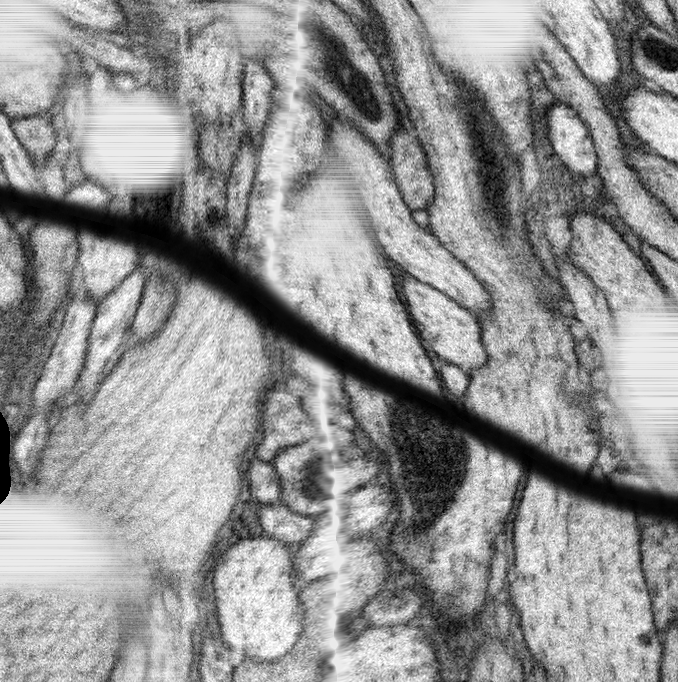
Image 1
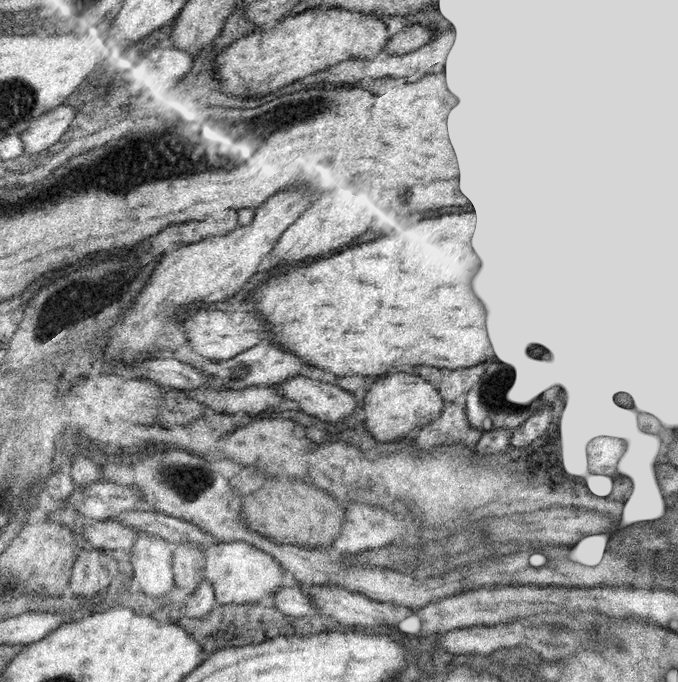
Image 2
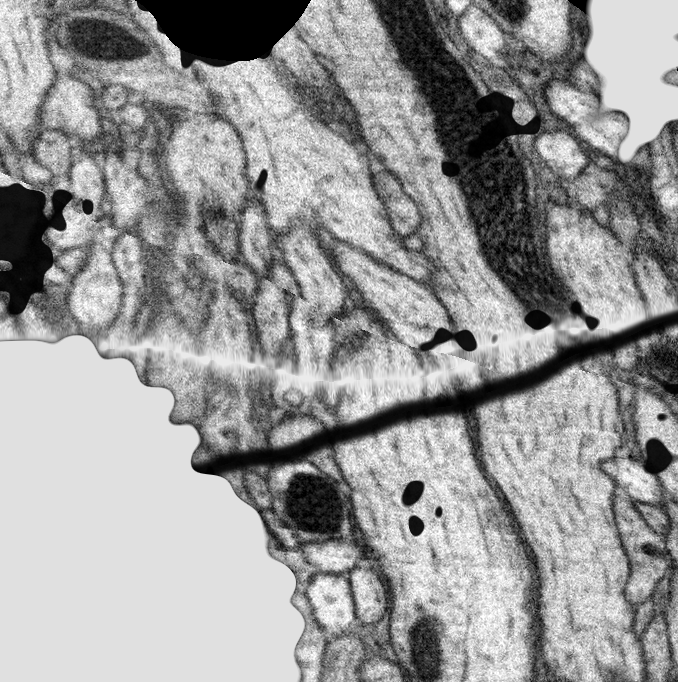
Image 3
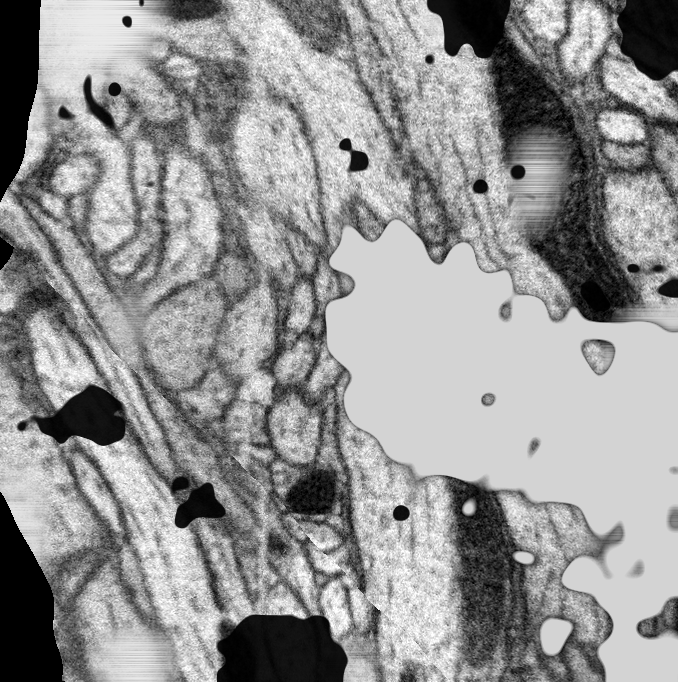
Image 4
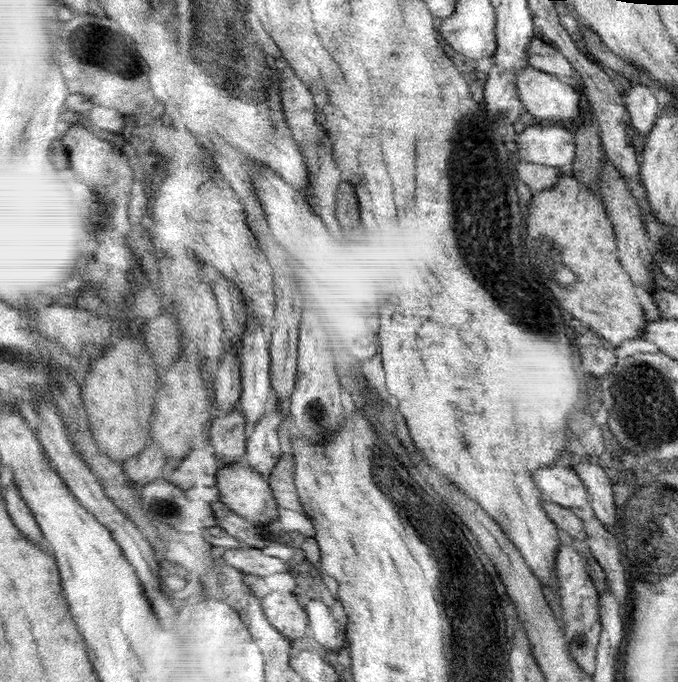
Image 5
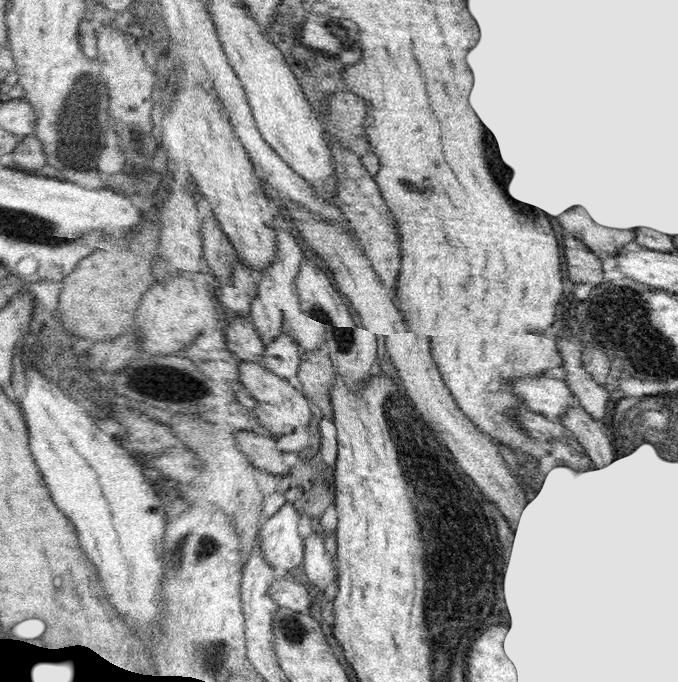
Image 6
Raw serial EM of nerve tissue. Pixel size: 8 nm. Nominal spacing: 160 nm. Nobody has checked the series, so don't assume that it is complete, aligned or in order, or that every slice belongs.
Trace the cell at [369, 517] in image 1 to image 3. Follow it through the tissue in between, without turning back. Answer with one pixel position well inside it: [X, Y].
[371, 592]

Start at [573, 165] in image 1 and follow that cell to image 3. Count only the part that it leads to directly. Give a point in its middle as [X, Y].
[563, 155]

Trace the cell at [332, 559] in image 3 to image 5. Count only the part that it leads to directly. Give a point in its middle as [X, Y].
[249, 558]

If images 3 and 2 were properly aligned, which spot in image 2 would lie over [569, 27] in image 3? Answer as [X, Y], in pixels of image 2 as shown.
[42, 50]

